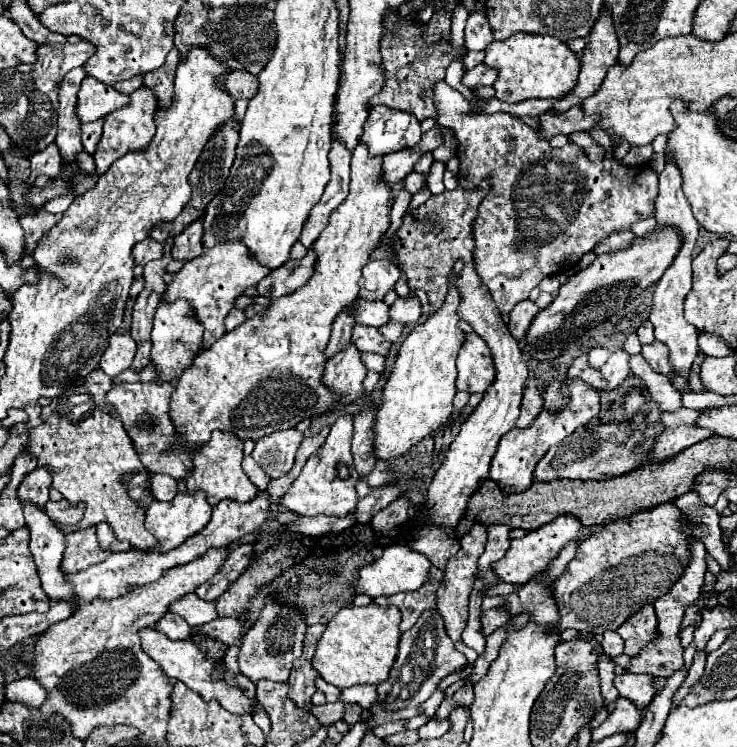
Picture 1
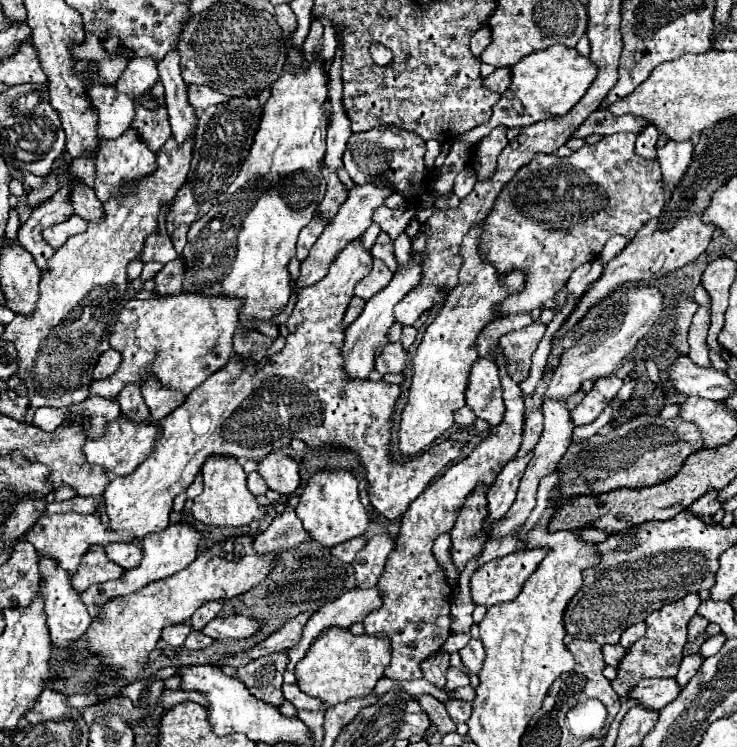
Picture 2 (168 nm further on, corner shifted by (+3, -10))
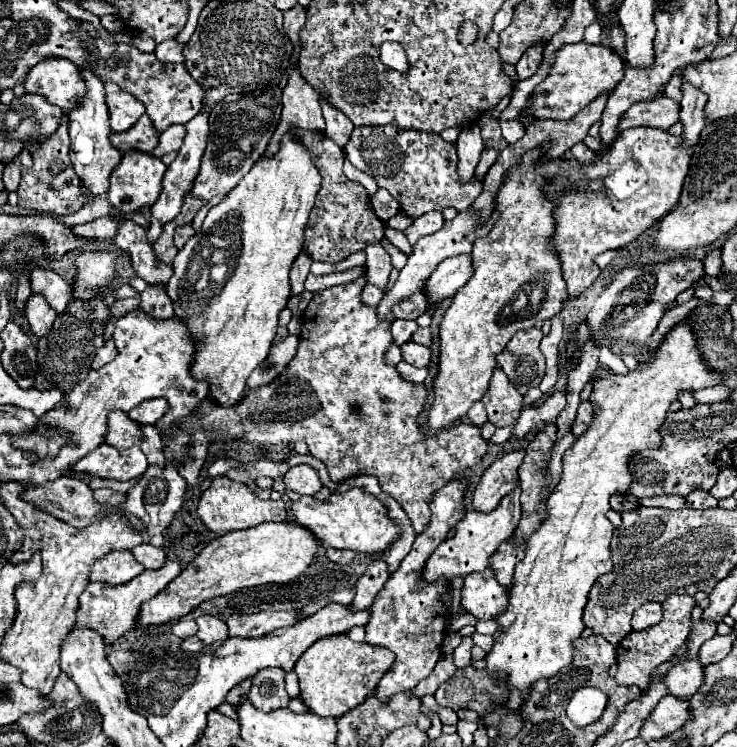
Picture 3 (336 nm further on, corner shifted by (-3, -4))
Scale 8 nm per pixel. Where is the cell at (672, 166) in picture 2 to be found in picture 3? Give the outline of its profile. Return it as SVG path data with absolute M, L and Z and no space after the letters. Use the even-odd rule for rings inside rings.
M682 82L682 124L684 124L684 142L696 144L698 136L706 124L704 120L704 108L706 108L706 94L698 90L696 86L690 86L690 82Z

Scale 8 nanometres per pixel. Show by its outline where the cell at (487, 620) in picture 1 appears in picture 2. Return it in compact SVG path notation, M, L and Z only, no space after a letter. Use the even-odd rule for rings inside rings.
M472 638L458 654L470 672L474 672L474 674L480 672L480 664L484 662L484 646L480 644L480 640Z

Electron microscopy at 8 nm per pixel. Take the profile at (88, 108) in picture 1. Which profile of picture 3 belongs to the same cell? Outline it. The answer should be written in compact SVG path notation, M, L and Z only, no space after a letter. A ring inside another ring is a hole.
M106 82L106 106L110 112L110 128L112 132L124 132L132 128L138 118L144 114L144 104L136 100L132 94L120 90L114 82Z

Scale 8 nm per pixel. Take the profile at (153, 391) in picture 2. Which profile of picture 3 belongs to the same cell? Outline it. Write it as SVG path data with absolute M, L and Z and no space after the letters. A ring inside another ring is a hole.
M154 398L154 400L146 400L140 406L136 406L134 410L130 410L128 416L142 424L156 424L164 416L166 410L168 410L168 402L164 398Z

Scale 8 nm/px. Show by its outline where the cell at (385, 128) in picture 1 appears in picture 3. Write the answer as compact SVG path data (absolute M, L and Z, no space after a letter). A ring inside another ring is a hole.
M390 124L388 126L360 126L360 128L354 128L348 144L344 146L344 154L356 168L370 174L380 188L386 188L400 202L400 212L408 218L418 218L430 210L444 210L444 208L456 208L458 212L464 212L482 194L480 178L472 176L468 182L460 180L456 146L452 142L442 140L442 136L434 132L402 130Z

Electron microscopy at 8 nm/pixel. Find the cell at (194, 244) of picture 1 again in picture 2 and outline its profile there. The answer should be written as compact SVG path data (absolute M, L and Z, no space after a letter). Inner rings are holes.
M178 256L170 264L164 264L164 268L154 276L156 292L158 294L178 294L182 290L184 278L186 278L186 264L184 264L184 258Z

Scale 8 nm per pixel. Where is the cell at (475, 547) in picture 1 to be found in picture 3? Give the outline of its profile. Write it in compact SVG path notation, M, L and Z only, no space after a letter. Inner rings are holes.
M524 448L514 450L502 458L498 458L482 476L472 506L478 512L492 512L498 502L518 486L518 468L524 458Z

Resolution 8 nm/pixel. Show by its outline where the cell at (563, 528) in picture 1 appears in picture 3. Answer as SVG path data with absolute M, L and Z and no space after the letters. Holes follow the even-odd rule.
M492 568L474 572L462 584L462 608L478 620L492 620L508 608L508 590L494 578Z

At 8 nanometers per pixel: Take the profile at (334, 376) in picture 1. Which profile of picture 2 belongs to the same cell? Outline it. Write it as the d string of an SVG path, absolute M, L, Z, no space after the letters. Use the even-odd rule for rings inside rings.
M410 260L408 266L398 266L398 272L394 274L392 282L388 284L388 288L384 288L382 292L378 292L372 300L366 302L362 314L358 316L356 322L352 322L346 328L346 338L344 338L344 346L342 346L342 358L344 358L344 366L342 370L346 372L346 376L350 380L364 380L368 378L368 374L374 370L374 352L378 348L382 348L388 340L386 340L386 332L388 328L396 322L392 308L412 290L418 286L420 280L420 264L416 260Z

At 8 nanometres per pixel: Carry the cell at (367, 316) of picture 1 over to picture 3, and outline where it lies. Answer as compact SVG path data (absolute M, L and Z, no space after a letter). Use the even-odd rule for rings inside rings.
M394 320L392 322L392 336L394 336L394 344L402 346L406 340L412 338L414 330L418 328L418 324L412 320Z

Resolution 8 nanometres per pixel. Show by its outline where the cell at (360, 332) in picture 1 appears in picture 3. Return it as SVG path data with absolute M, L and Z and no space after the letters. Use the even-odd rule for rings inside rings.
M406 342L402 346L402 356L404 356L404 360L408 364L412 364L416 368L428 368L430 358L432 358L432 352L430 352L430 348L420 346L416 342Z

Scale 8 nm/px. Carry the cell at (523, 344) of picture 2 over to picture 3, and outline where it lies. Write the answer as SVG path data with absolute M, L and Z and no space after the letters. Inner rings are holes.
M538 328L520 330L508 342L506 350L498 354L498 366L506 372L510 384L526 396L530 388L536 388L546 374L544 354L540 352L542 332Z

